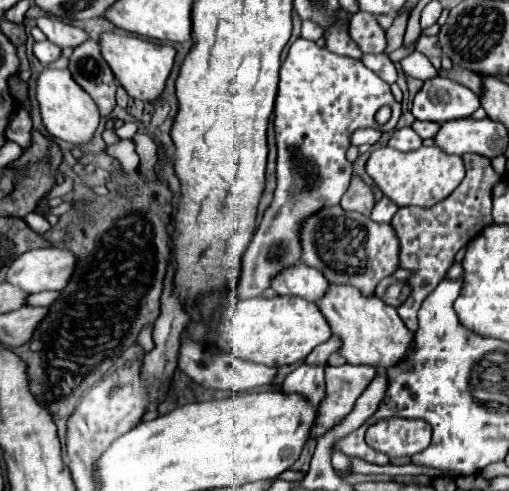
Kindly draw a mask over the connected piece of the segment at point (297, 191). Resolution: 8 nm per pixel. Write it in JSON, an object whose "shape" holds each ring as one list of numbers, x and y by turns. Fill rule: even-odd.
{"shape":[[301,37,289,47,287,59,281,65,275,101,275,137,279,147,277,187,273,203,263,213,259,229,243,255,241,281,233,289,239,293,239,299,259,297,271,287,271,279,279,275,279,271,301,263,299,223,323,207,337,205,349,187,353,165,347,161,345,153,351,145,353,131,361,127,393,131,399,117,401,103,393,99,389,85,359,59,339,57],[383,105,393,109,385,127,375,121,375,113]]}

